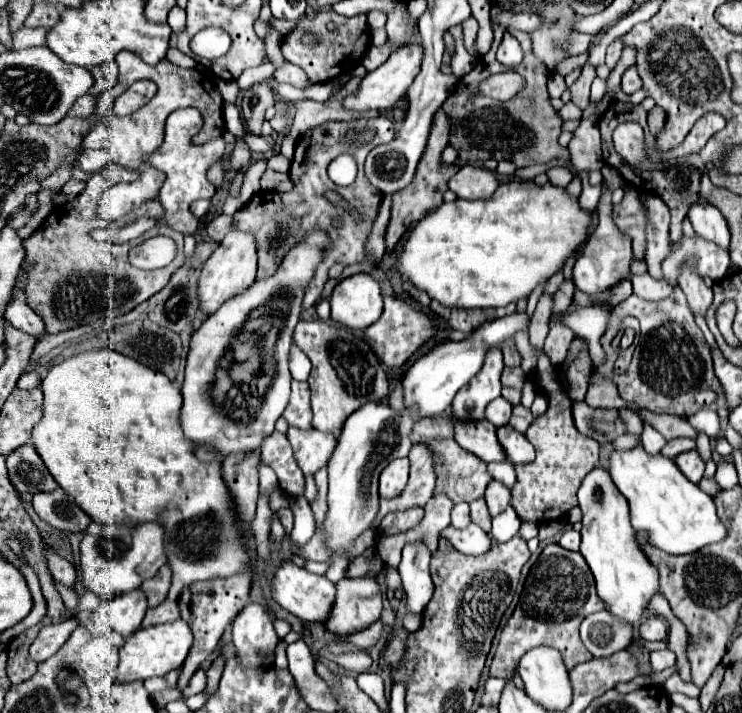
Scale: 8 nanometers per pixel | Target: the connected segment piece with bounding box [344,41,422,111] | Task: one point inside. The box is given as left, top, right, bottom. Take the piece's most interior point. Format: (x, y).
(381, 89)

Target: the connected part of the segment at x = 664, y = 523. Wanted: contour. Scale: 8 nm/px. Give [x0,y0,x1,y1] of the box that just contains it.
[610,447,726,555]

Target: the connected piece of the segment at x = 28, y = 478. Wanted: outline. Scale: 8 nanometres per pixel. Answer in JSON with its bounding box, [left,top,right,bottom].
[6,445,58,497]

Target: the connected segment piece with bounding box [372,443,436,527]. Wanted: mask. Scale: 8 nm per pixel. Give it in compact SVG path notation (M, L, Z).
M426 443L414 445L408 453L408 459L410 459L410 481L408 481L404 493L392 501L384 501L384 499L380 501L380 513L372 527L376 527L382 521L382 517L390 511L424 507L430 501L430 497L434 493L434 485L436 485L434 455L430 453L430 447Z

